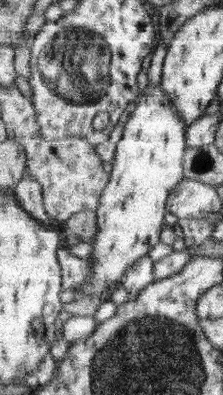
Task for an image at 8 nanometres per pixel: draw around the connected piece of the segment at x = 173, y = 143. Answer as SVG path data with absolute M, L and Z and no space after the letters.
M160 81L158 86L148 85L140 93L136 108L124 124L122 138L116 143L116 154L113 159L111 181L105 189L98 208L98 233L92 245L91 261L94 275L82 288L83 295L95 295L107 299L111 287L122 283L126 271L144 258L157 243L162 241L164 229L163 216L168 212L167 201L173 189L185 179L184 158L188 145L186 133L188 125L180 116L179 110L163 89Z

